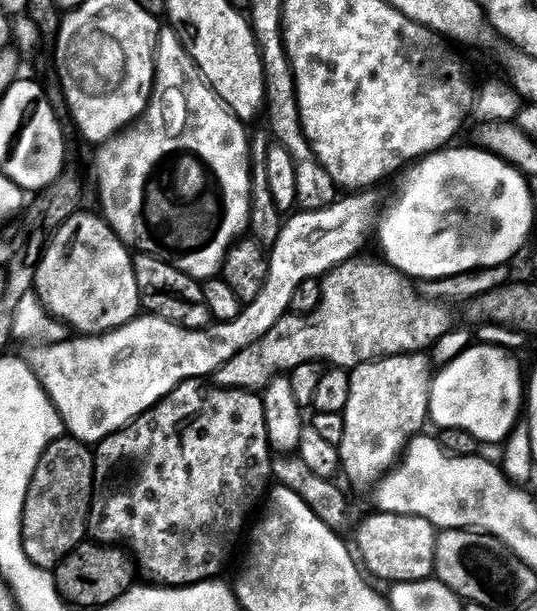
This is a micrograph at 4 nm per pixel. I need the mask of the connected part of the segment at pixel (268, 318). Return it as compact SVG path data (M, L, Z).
M349 194L338 199L337 203L323 210L306 212L297 210L282 223L281 233L276 242L268 249L269 273L263 290L259 290L259 298L242 307L239 318L226 324L214 323L213 328L184 328L181 324L173 324L158 316L138 315L127 326L106 332L104 336L87 336L67 338L58 344L42 347L35 359L35 371L45 392L57 408L65 431L74 440L81 440L90 446L97 446L101 441L116 434L121 428L133 420L139 419L149 408L171 394L185 380L201 380L212 377L224 364L231 362L239 350L259 342L275 322L279 322L290 311L295 292L303 282L323 278L332 268L346 264L358 255L363 230L369 222L369 208L360 200L360 195Z

